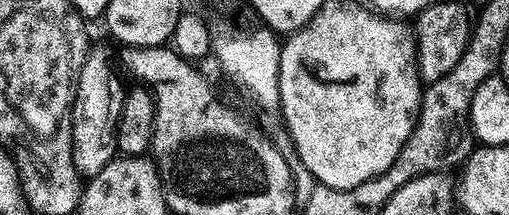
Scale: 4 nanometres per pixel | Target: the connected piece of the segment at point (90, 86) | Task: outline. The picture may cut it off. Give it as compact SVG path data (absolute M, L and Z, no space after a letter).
M93 49L85 57L85 62L80 62L75 73L75 92L71 98L71 132L73 135L73 165L76 166L78 174L82 178L88 179L99 175L107 163L111 163L118 156L117 148L117 124L121 118L121 108L127 89L117 78L117 73L113 70L113 61L109 58L109 53L105 49Z

